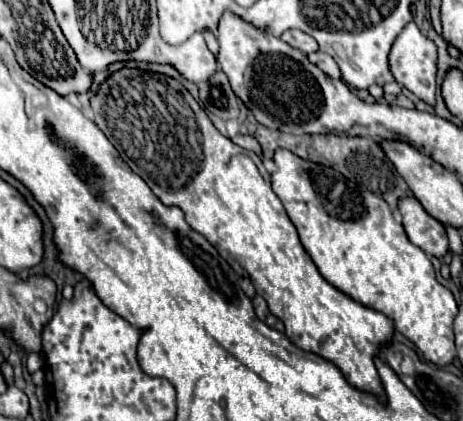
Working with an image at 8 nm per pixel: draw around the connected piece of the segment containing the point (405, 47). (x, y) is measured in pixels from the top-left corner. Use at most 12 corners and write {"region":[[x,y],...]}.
{"region":[[415,22],[397,36],[395,80],[435,108],[437,46]]}

